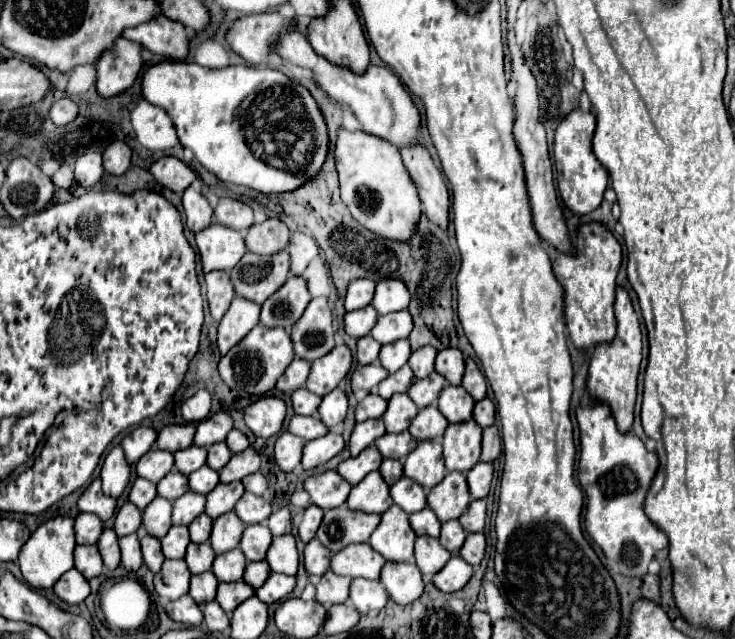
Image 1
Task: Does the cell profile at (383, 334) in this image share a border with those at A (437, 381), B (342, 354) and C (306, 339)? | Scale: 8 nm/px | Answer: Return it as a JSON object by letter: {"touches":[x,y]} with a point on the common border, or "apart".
{"A":"apart","B":"apart","C":"apart"}

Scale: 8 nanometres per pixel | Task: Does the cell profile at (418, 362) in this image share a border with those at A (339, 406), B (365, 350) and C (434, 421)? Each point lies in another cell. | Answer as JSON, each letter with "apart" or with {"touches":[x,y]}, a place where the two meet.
{"A":"apart","B":"apart","C":"apart"}

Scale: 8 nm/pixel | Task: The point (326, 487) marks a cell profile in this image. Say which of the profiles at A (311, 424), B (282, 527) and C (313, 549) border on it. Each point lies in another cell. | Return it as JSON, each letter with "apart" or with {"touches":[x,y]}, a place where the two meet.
{"A":"apart","B":"apart","C":"apart"}

